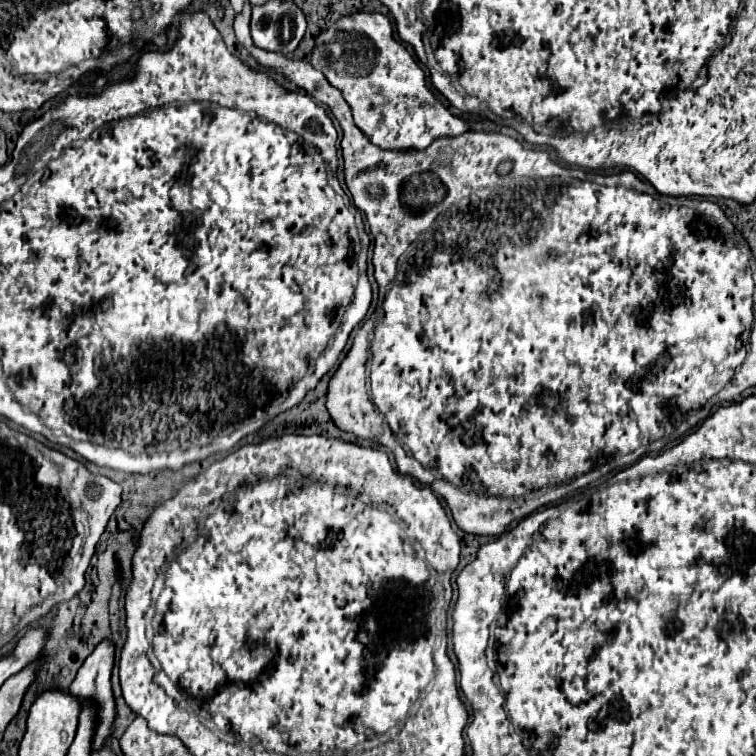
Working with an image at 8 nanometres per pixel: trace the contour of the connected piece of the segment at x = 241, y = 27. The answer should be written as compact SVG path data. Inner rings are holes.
M243 6L243 10L237 12L235 24L233 24L237 42L243 44L245 48L253 46L253 42L251 42L251 30L249 30L249 18L251 18L251 6Z

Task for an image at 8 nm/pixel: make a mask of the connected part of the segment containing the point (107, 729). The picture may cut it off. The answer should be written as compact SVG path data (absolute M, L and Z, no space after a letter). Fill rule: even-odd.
M99 642L99 646L87 656L71 684L71 694L79 700L97 700L97 730L93 738L93 748L99 748L111 734L111 724L115 718L115 702L111 692L111 670L115 658L113 642Z

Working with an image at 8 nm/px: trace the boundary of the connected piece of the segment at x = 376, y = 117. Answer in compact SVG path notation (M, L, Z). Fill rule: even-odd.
M359 12L341 18L317 38L311 64L343 92L343 98L353 110L355 124L373 144L385 150L421 150L435 138L457 136L467 130L463 120L455 118L435 100L423 70L403 44L393 38L391 20L383 14Z

